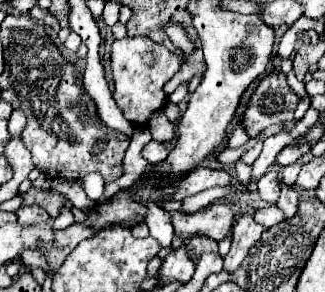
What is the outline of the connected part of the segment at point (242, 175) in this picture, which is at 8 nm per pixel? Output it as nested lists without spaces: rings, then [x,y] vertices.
[[[237,160],[237,162],[235,162],[235,176],[237,176],[237,180],[239,180],[243,186],[247,186],[249,180],[251,180],[251,166],[245,164],[243,160]]]

